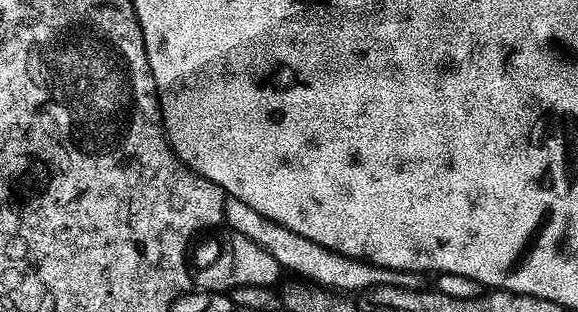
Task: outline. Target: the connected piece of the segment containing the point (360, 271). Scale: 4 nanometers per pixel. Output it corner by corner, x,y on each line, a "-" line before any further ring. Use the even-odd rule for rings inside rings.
228,196
223,211
223,224
231,232
245,234
249,242
257,242
261,250
269,250
273,258
277,258
280,269
291,271
320,288
334,290
340,294
358,294
373,286
401,286
401,290
424,291
428,287
428,277
421,272
406,272
392,268
379,268
368,260
355,260
352,256
342,256
325,246
317,246
317,242
309,242
302,234
293,234
285,226
265,218
265,214
257,214
253,206
241,202
241,198
-
352,292
352,293
351,293

